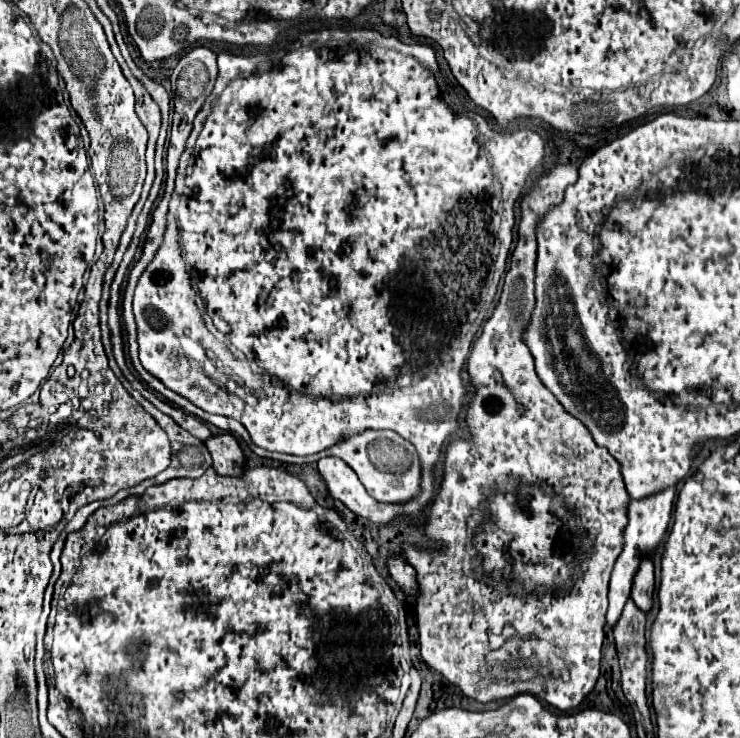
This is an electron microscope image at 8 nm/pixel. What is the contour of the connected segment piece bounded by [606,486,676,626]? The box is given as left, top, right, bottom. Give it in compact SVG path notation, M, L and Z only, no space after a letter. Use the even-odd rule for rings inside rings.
M670 486L670 488L664 488L660 492L654 492L646 498L640 498L640 500L630 500L628 504L628 524L624 528L624 548L612 568L612 576L610 576L610 590L608 590L608 624L614 626L614 622L620 618L620 612L622 612L622 606L626 604L628 596L630 596L630 588L632 588L632 578L638 570L638 564L640 564L640 556L646 554L646 552L652 552L664 538L666 534L666 528L668 528L668 522L670 522L670 514L672 514L672 500L674 500L674 494L676 494L676 486Z

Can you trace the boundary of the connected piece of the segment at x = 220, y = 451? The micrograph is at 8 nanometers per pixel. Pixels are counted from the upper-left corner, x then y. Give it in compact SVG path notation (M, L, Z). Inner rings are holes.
M216 434L204 440L210 456L212 468L222 476L238 476L244 462L244 454L232 434Z

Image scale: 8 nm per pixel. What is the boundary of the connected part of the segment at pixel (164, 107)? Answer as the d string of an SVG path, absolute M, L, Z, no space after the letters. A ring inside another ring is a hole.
M146 76L146 82L144 82L144 86L146 86L146 90L152 94L152 98L160 104L160 110L162 110L162 118L164 118L164 126L168 126L168 110L170 110L170 92L162 86L162 84L158 84L158 82L154 82L152 78L148 78Z

